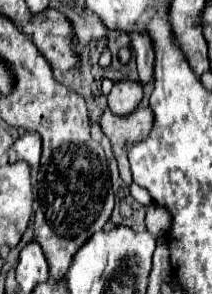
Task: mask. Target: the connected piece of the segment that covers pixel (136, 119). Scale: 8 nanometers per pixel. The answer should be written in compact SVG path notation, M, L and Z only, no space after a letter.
M150 106L136 108L132 114L126 114L126 116L116 116L110 110L106 110L100 118L100 126L112 142L112 150L118 160L120 178L124 180L126 186L132 184L128 152L134 144L138 144L142 138L146 138L150 134L152 124L154 124L154 114L152 114Z

